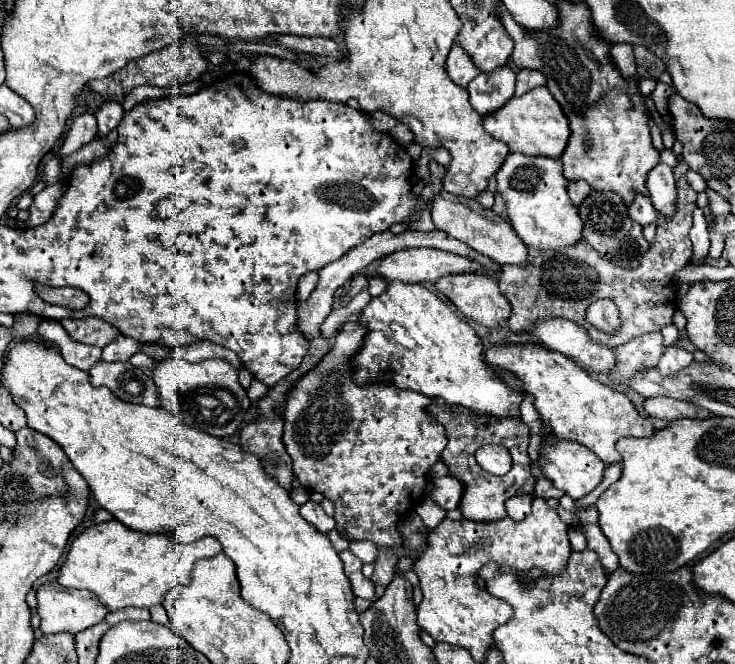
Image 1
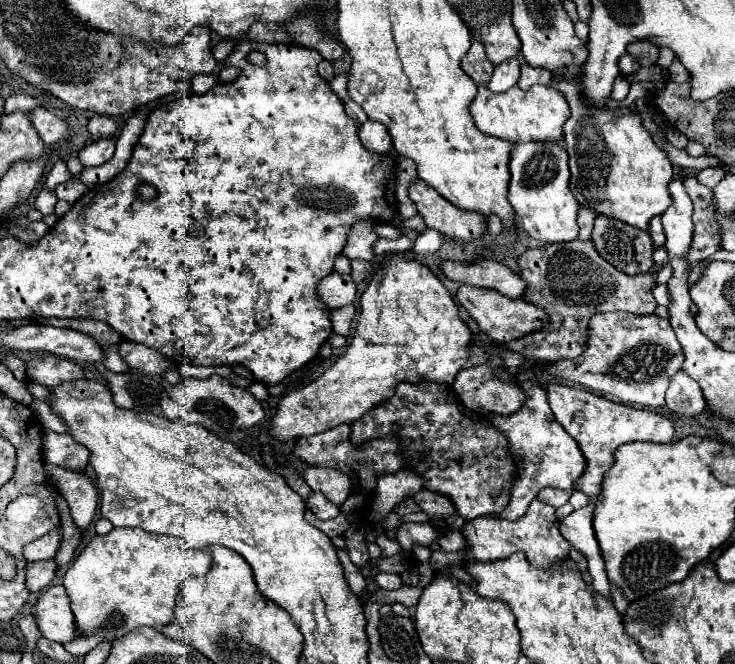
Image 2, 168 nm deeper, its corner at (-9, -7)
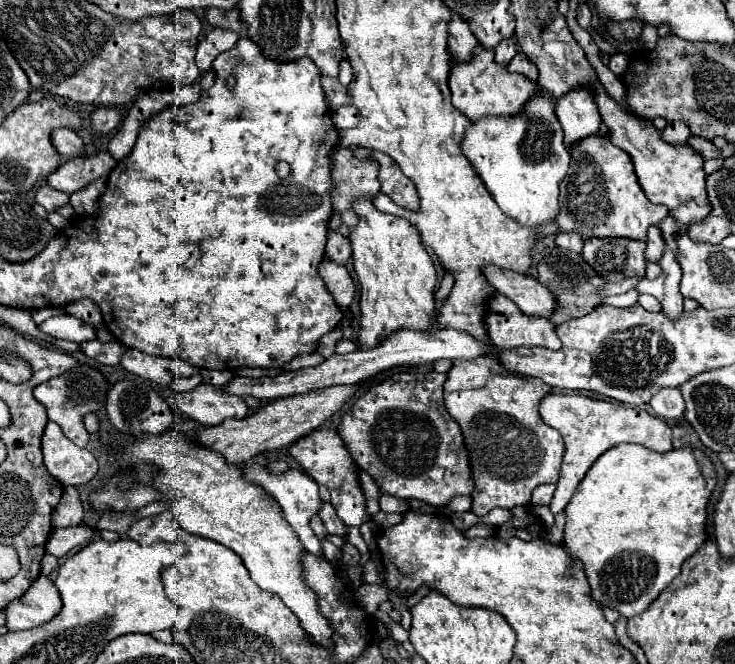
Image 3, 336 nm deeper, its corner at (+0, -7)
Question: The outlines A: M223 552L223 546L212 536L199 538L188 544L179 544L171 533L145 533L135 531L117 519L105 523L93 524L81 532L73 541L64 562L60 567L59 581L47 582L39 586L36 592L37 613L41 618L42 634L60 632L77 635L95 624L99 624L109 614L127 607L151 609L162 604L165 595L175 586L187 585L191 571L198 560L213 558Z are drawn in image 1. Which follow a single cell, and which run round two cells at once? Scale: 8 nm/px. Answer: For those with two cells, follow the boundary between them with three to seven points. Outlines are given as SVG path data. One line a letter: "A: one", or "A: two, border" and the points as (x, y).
A: two, border (58, 583), (67, 587), (90, 590), (108, 611)

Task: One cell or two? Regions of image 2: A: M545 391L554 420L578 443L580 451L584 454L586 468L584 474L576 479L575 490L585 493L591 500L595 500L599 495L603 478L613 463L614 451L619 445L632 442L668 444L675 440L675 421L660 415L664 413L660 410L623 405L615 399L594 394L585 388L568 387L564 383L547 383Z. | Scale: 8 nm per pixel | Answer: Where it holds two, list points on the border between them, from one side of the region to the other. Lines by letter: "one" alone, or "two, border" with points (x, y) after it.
A: one

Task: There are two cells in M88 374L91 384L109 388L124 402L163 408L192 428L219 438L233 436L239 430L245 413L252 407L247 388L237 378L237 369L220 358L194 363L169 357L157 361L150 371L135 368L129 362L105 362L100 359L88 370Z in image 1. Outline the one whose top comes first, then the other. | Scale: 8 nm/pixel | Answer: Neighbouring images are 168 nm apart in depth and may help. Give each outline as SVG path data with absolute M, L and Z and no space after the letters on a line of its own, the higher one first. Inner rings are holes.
M169 357L157 361L148 372L157 387L158 407L210 436L224 439L233 436L239 430L245 413L252 407L247 388L237 378L237 369L223 359L208 358L194 363Z
M100 359L88 370L91 384L109 388L117 398L131 404L158 407L158 392L152 375L129 362Z

